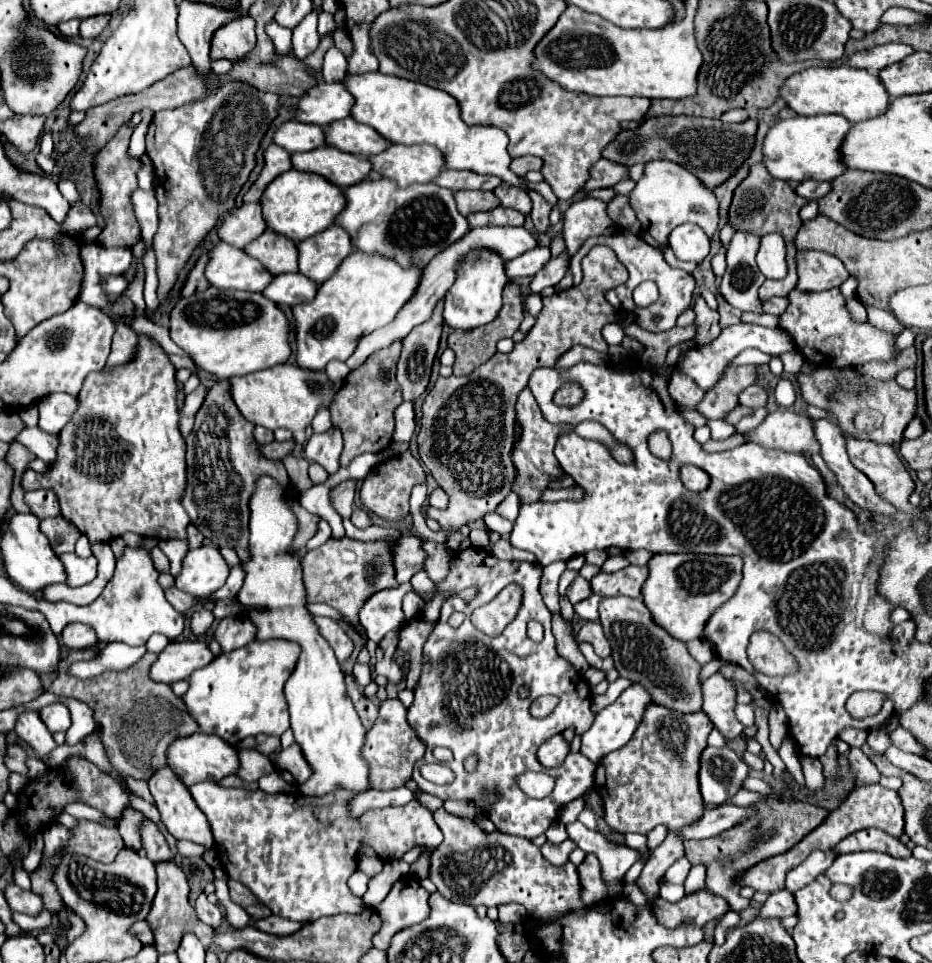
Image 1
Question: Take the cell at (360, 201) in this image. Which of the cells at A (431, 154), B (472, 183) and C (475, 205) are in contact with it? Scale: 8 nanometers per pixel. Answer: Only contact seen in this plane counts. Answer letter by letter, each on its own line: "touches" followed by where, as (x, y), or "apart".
A: touches (406, 185)
B: touches (442, 187)
C: touches (457, 208)

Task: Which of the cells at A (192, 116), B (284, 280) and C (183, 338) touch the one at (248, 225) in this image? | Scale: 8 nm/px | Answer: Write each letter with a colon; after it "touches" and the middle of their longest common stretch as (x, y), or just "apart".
A: touches (227, 212)
B: apart
C: apart

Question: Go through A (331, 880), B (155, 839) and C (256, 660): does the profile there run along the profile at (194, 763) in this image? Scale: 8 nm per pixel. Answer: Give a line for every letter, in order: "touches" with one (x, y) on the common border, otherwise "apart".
A: touches (203, 781)
B: apart
C: touches (217, 735)

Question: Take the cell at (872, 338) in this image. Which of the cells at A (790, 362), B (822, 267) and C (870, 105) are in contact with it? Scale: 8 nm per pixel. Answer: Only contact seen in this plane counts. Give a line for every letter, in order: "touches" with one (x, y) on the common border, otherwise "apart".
A: touches (801, 354)
B: touches (815, 290)
C: apart

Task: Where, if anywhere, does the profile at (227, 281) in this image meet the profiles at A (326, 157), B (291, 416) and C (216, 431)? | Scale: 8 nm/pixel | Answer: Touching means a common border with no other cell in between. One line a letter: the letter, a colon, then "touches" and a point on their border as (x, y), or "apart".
A: apart
B: apart
C: apart

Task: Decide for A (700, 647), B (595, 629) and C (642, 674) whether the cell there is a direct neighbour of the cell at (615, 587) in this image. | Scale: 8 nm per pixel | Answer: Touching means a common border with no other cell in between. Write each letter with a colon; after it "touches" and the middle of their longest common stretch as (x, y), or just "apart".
A: apart
B: apart
C: touches (621, 595)

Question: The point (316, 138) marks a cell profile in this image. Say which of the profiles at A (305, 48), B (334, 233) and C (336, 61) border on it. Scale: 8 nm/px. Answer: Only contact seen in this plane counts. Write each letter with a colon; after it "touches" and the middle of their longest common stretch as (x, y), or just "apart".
A: apart
B: apart
C: apart

